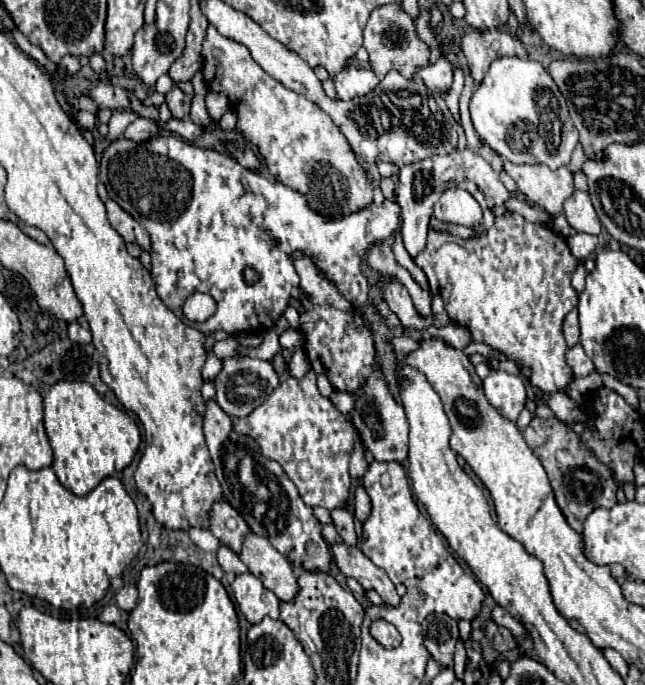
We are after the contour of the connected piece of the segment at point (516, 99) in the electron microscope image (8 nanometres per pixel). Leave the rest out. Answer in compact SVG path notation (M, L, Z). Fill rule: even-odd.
M499 57L477 85L469 101L477 137L511 163L543 163L559 169L571 161L579 133L567 111L565 97L541 63L521 57Z

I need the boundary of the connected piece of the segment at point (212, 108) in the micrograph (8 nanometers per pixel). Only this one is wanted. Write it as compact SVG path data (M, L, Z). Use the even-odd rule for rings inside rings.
M209 91L207 93L207 111L209 115L213 115L213 119L221 119L221 115L229 109L229 99L223 93L215 93Z

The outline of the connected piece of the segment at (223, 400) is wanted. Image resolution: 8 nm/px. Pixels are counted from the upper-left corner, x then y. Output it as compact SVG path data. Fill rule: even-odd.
M233 355L229 359L223 359L223 369L215 377L215 389L217 389L215 401L231 419L247 417L253 409L257 409L273 393L277 383L279 383L279 377L269 361Z

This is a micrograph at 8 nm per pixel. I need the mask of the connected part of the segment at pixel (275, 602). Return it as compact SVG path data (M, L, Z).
M237 575L231 583L231 589L241 613L249 623L259 623L263 617L279 617L279 599L269 589L265 589L255 575Z

